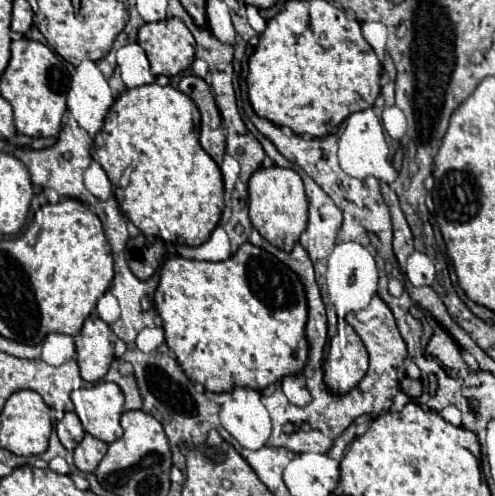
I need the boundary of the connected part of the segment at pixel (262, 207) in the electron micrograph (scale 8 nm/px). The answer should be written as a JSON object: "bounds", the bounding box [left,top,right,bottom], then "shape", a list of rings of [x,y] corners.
{"bounds":[247,167,308,251],"shape":[[[260,167],[248,181],[247,206],[249,218],[258,233],[272,245],[290,251],[308,223],[308,201],[300,175],[286,167]]]}

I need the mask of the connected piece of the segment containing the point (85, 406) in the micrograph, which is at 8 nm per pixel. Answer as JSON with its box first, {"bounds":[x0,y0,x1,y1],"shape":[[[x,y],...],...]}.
{"bounds":[72,381,124,443],"shape":[[[98,381],[88,389],[78,389],[72,393],[72,403],[86,433],[104,443],[122,437],[120,417],[124,395],[116,383]]]}

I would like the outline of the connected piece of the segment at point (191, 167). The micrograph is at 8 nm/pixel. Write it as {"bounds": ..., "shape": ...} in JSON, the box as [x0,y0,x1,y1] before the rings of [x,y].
{"bounds":[94,85,224,247],"shape":[[[140,85],[126,89],[122,97],[110,107],[102,129],[94,137],[94,159],[106,171],[114,197],[120,203],[122,213],[146,235],[160,237],[166,243],[178,243],[188,247],[202,245],[220,221],[224,209],[222,173],[214,159],[200,147],[200,113],[190,97],[172,85]]]}

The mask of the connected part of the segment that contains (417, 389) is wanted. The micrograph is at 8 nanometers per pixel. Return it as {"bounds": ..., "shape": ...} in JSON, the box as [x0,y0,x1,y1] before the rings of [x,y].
{"bounds":[400,377,422,399],"shape":[[[404,377],[404,379],[400,381],[400,389],[402,389],[408,397],[418,399],[418,397],[420,397],[420,393],[422,393],[422,383],[420,383],[420,379],[410,379],[410,377]]]}

